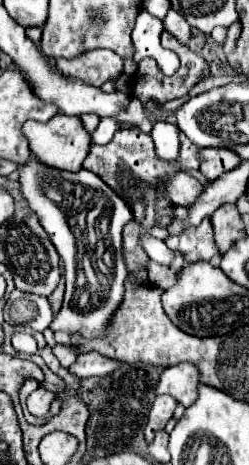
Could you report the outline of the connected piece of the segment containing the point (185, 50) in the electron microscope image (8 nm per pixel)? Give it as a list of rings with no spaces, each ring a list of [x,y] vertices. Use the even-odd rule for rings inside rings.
[[[163,31],[163,35],[161,35],[161,45],[163,45],[165,49],[171,49],[171,51],[175,51],[175,53],[179,55],[181,67],[177,69],[175,75],[167,77],[167,75],[161,73],[161,69],[157,67],[155,59],[143,59],[143,61],[139,63],[137,73],[133,75],[133,89],[131,89],[133,97],[137,97],[143,105],[149,103],[149,101],[153,101],[153,103],[157,103],[157,105],[163,105],[165,101],[171,101],[171,99],[177,99],[177,97],[185,97],[199,81],[203,81],[203,79],[211,73],[209,63],[207,63],[201,55],[197,55],[197,53],[191,51],[187,45],[179,43],[177,39],[173,39],[173,35],[169,35],[167,31]],[[135,81],[137,81],[137,85],[135,85]]]

